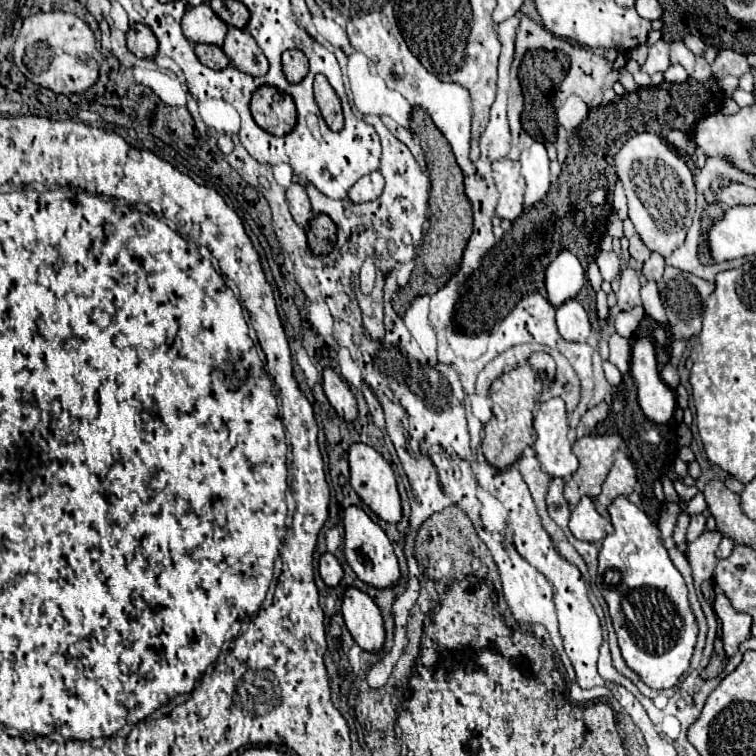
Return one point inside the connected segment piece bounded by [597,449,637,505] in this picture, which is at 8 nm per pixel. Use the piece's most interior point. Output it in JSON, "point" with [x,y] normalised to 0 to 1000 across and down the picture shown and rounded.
{"point":[823,632]}

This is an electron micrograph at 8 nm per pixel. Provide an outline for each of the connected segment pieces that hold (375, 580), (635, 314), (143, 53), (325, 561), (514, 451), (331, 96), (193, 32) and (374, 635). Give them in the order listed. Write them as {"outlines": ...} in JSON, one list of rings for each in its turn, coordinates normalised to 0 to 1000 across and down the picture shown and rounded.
{"outlines":[[[[467,668],[456,676],[456,724],[454,724],[454,729],[456,729],[462,750],[488,776],[512,779],[512,776],[522,776],[528,771],[528,766],[530,766],[528,742],[517,724],[517,716],[512,713],[509,702],[496,689],[491,689],[491,684],[478,671]]],[[[840,406],[837,411],[829,411],[829,414],[819,414],[813,422],[811,422],[811,430],[813,430],[813,438],[819,440],[819,443],[824,443],[824,446],[835,446],[837,440],[840,440],[840,435],[843,435],[843,430],[845,430],[845,425],[848,425],[848,419],[853,417],[853,411],[848,409],[848,406]]],[[[176,30],[168,41],[168,62],[181,75],[205,75],[210,57],[194,33]]],[[[438,731],[425,734],[425,739],[422,739],[422,758],[425,758],[425,766],[435,776],[446,776],[451,771],[451,766],[454,766],[454,753],[451,753],[448,742],[443,739],[443,734],[438,734]]],[[[713,464],[700,472],[700,478],[692,485],[684,485],[649,509],[649,530],[652,530],[652,554],[642,562],[642,578],[639,578],[639,602],[644,612],[663,626],[665,620],[673,620],[692,599],[694,591],[702,591],[708,586],[708,567],[705,567],[705,538],[710,533],[710,525],[721,512],[726,512],[734,501],[734,478],[729,470]]],[[[419,99],[419,104],[417,104],[417,131],[419,131],[419,139],[422,139],[430,160],[433,160],[433,168],[438,173],[451,173],[454,171],[451,134],[427,99]]],[[[266,4],[255,12],[250,12],[242,22],[242,44],[255,57],[282,57],[295,60],[300,30],[292,28],[276,4]]],[[[459,779],[454,787],[454,816],[470,851],[488,864],[499,864],[509,851],[509,827],[496,795],[475,779]]]]}

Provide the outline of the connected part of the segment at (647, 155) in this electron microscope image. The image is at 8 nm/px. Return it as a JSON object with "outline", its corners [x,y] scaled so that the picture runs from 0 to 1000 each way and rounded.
{"outline":[[[853,173],[821,194],[813,205],[813,221],[832,266],[832,290],[837,292],[848,319],[861,332],[885,340],[903,324],[922,276],[922,250],[909,213],[893,194],[885,194],[874,179]]]}

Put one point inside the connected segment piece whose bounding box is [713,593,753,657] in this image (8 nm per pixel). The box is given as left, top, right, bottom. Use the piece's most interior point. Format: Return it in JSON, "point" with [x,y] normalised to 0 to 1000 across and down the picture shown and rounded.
{"point":[974,828]}

